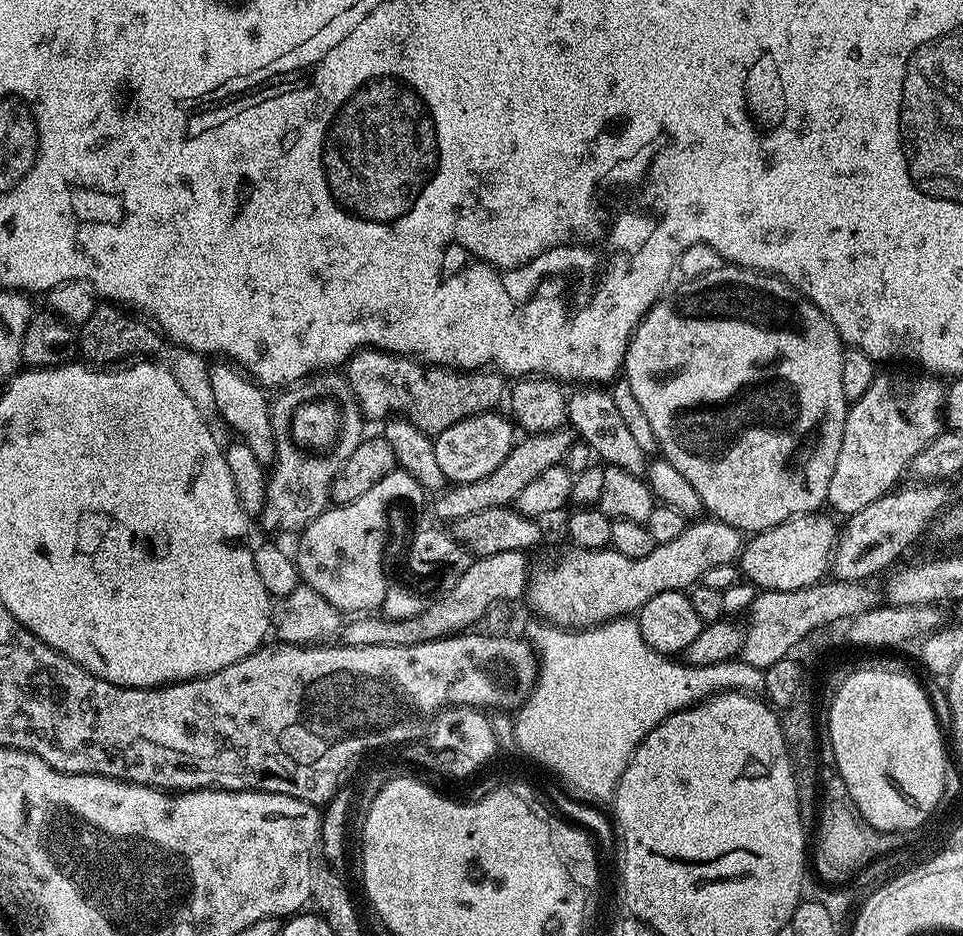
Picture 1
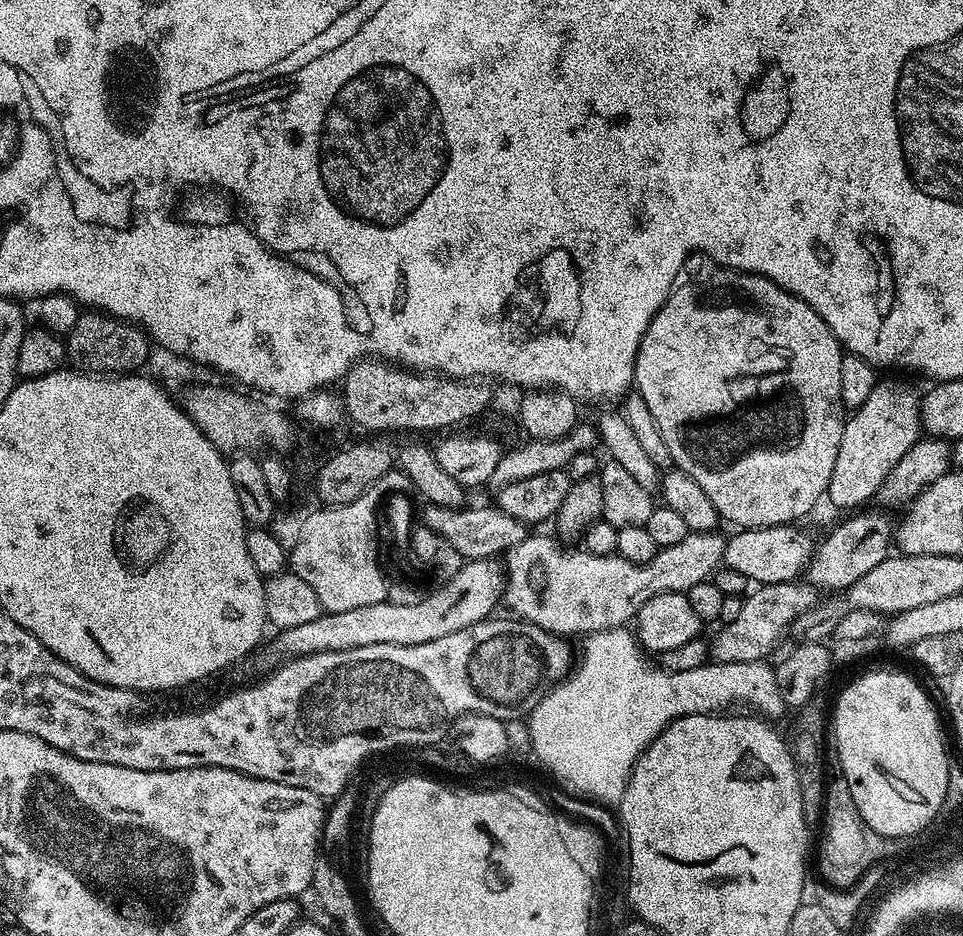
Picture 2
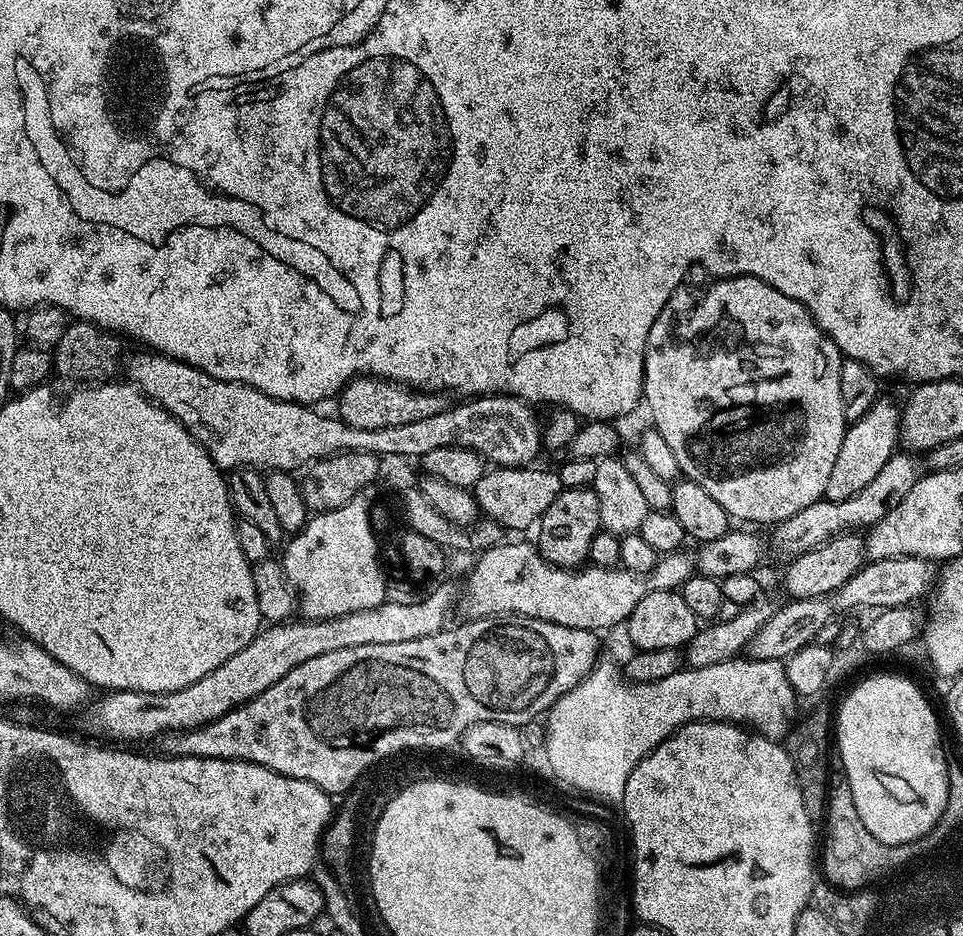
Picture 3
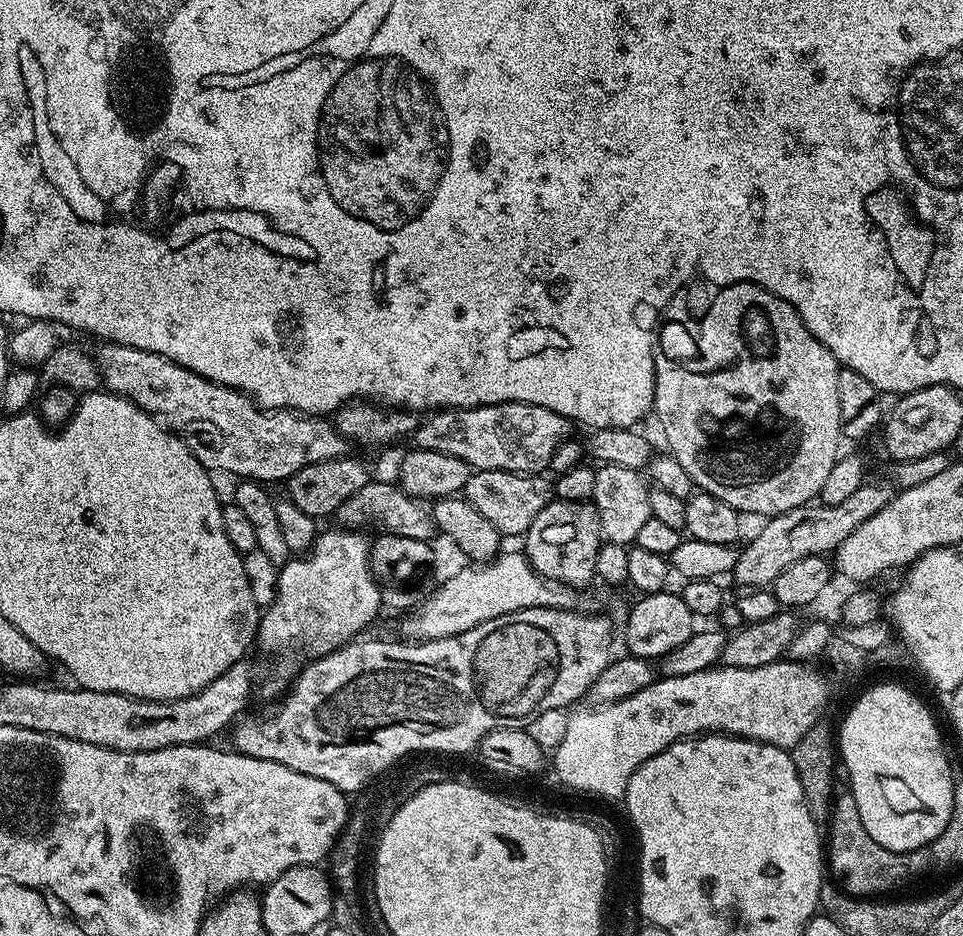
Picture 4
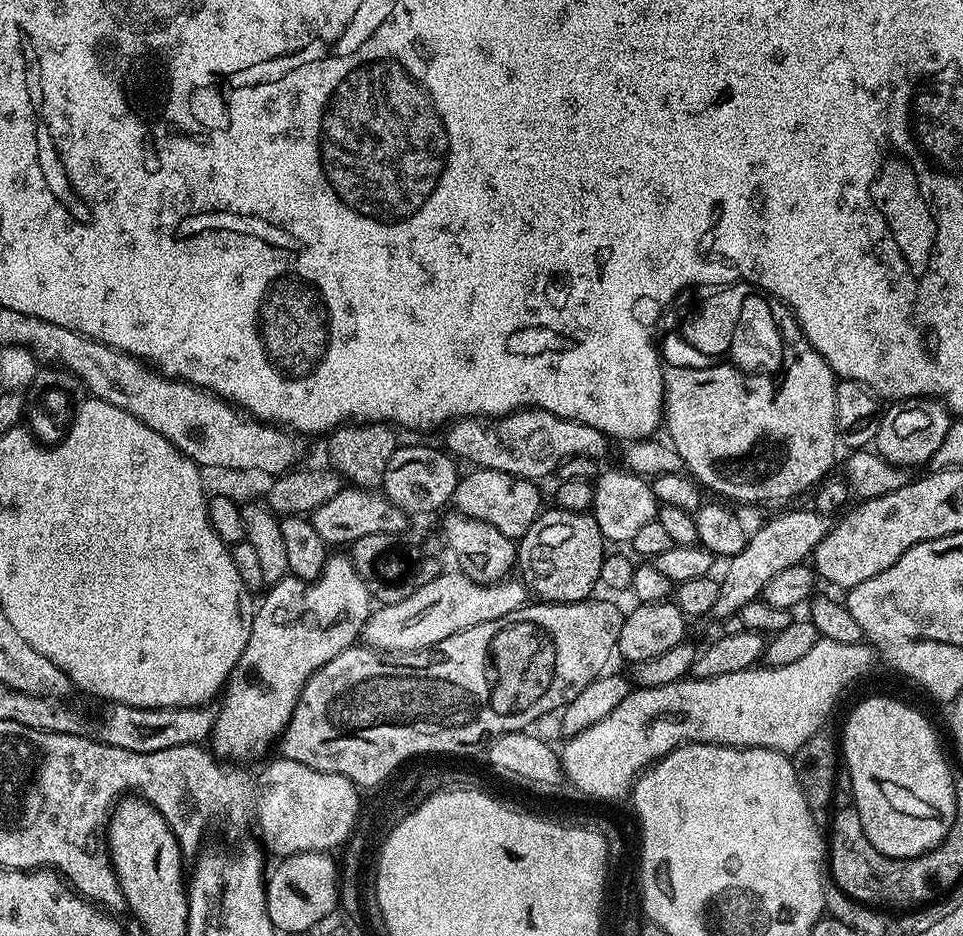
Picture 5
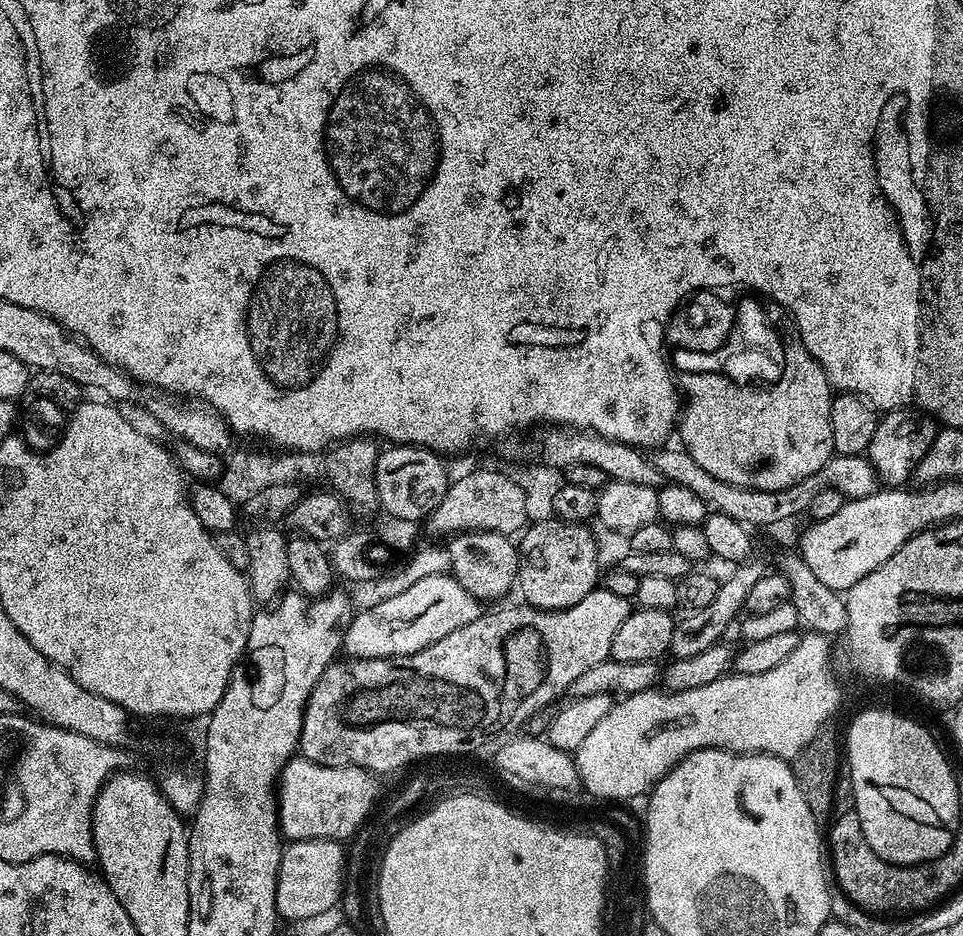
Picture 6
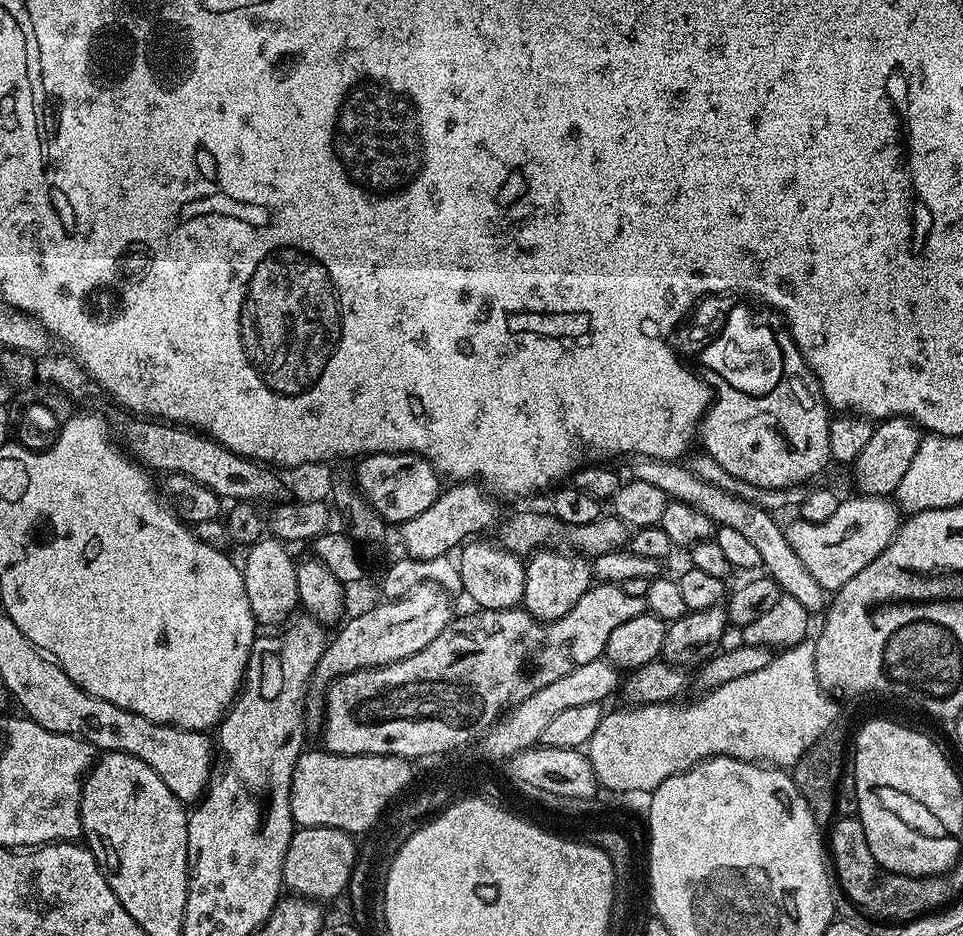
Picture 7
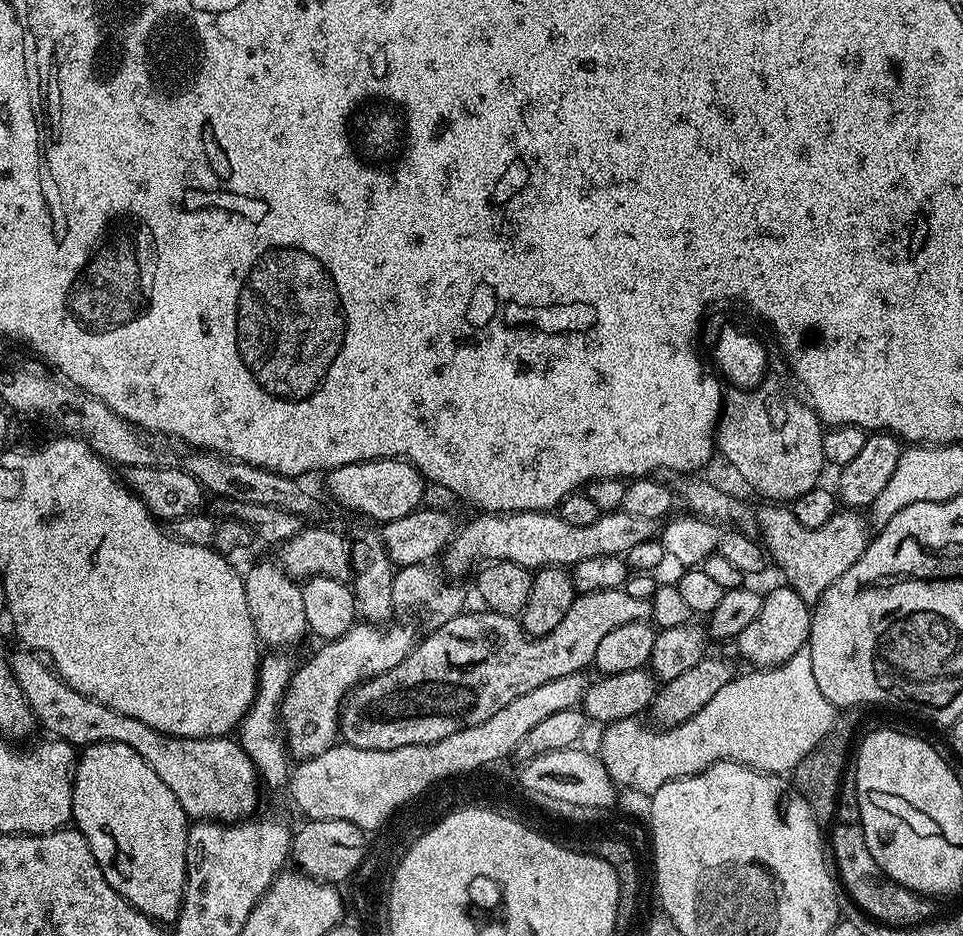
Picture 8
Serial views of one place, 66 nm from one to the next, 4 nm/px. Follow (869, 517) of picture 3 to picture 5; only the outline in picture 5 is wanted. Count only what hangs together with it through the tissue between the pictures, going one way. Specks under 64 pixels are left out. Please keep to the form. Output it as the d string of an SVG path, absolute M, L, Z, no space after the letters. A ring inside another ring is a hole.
M815 510L809 512L784 512L773 520L768 520L757 532L753 531L742 554L727 561L728 573L720 580L718 602L714 602L711 615L717 621L724 621L731 615L739 613L746 602L757 599L764 587L782 570L805 563L816 551L816 544L828 532L830 520L827 515Z

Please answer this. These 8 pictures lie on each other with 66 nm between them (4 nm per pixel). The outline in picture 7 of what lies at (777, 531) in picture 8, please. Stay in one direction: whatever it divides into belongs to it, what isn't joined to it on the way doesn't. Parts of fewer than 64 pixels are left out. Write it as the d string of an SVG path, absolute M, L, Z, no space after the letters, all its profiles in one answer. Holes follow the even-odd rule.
M861 494L854 496L853 500L841 499L838 510L834 510L834 515L826 518L826 522L815 524L796 518L786 528L794 554L798 554L814 582L829 594L846 586L858 570L864 570L896 537L896 530L902 523L901 513L891 499Z

